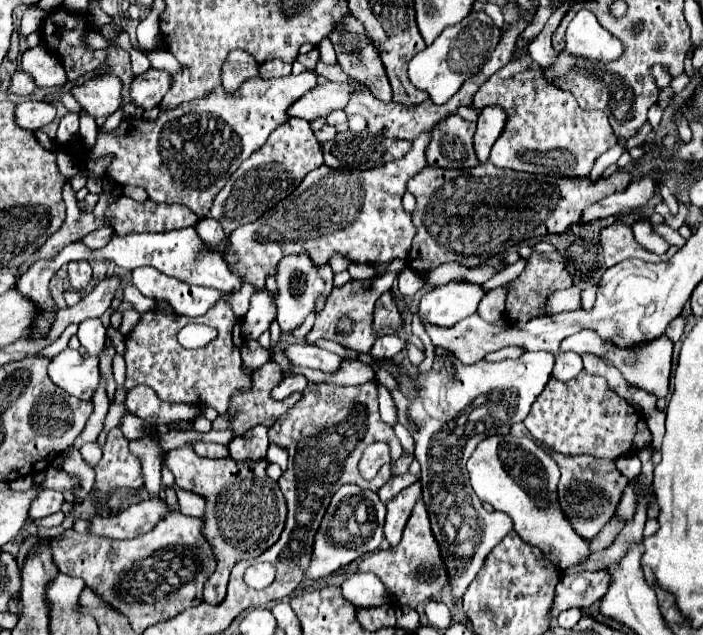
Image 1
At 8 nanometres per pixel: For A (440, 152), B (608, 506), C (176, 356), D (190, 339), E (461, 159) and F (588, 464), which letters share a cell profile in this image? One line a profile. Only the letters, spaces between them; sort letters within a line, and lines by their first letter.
A E
B F
C
D

